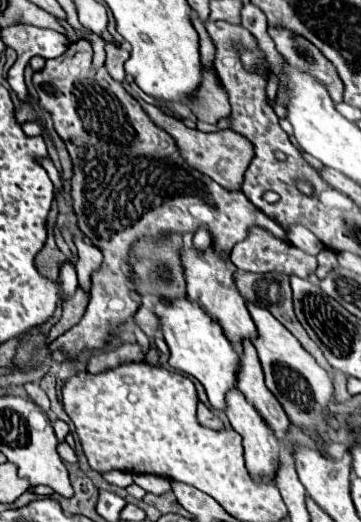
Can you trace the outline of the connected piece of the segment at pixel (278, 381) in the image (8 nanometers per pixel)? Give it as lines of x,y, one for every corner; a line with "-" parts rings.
248,303
248,311
258,329
258,335
252,339
252,345
256,347
262,363
266,387
280,401
290,421
304,427
308,433
316,435
316,427
326,425
324,411
332,401
332,381
328,373
310,357
310,353
304,351
296,337
288,329
284,329
274,315
270,315
266,309
254,303

